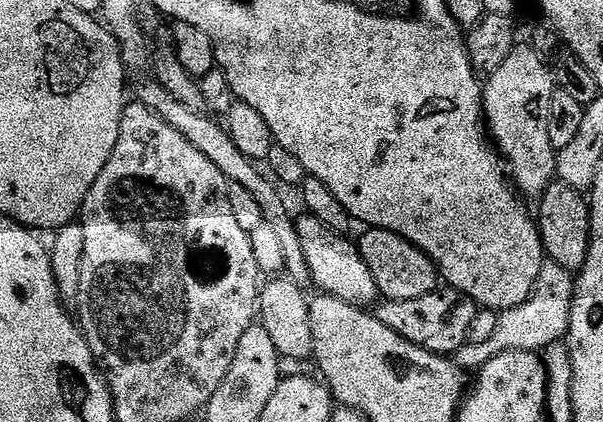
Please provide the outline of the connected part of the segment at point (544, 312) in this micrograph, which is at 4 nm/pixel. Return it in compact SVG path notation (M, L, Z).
M544 259L541 274L535 283L535 290L530 298L521 302L521 306L502 309L497 330L493 330L493 338L480 344L466 343L453 353L455 365L471 374L489 358L497 358L497 354L506 352L533 352L542 354L549 346L566 341L569 330L569 314L575 297L576 277L565 266L557 266L557 262Z

